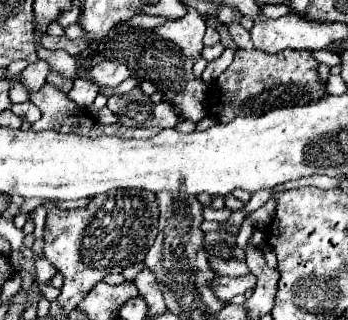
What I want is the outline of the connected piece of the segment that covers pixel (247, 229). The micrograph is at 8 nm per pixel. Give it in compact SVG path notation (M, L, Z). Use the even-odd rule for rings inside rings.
M248 215L246 220L241 225L238 234L236 235L237 246L245 250L247 247L247 241L254 231L253 223Z

